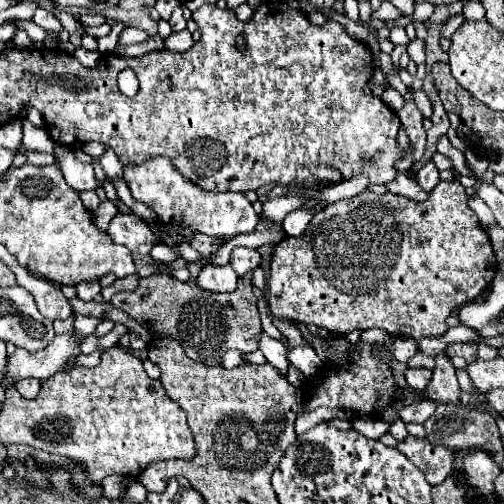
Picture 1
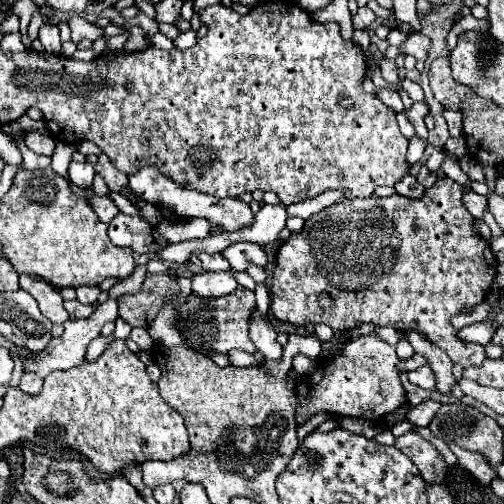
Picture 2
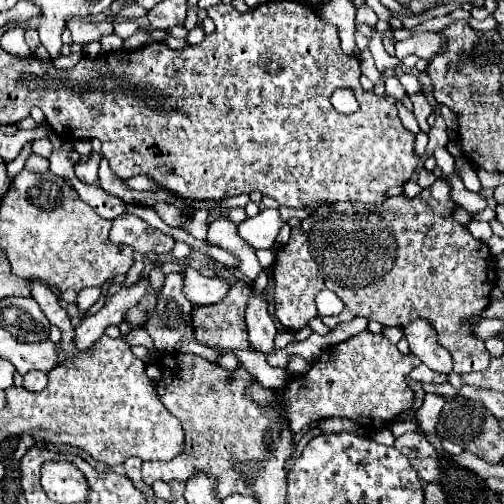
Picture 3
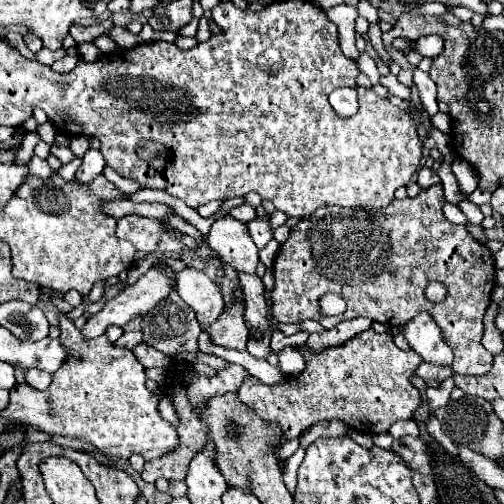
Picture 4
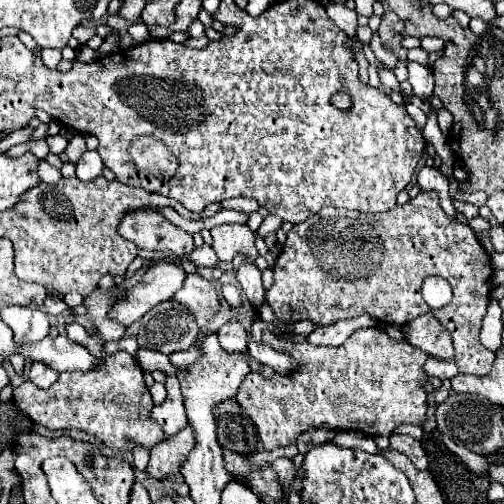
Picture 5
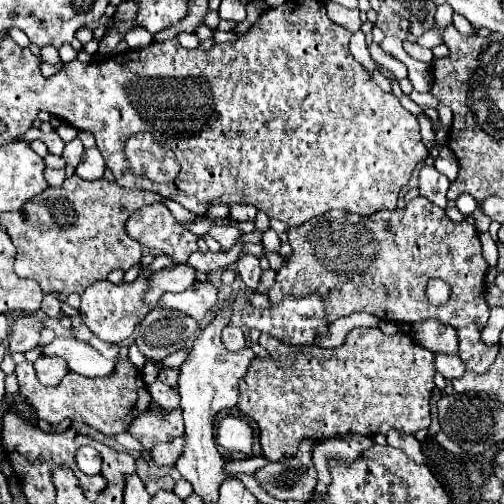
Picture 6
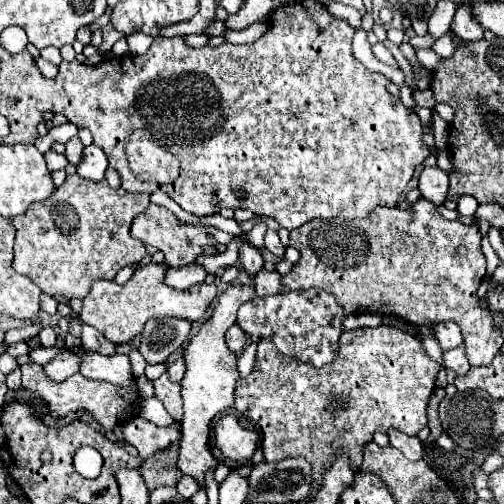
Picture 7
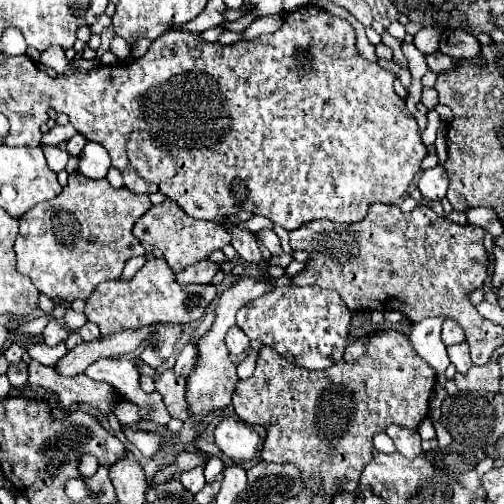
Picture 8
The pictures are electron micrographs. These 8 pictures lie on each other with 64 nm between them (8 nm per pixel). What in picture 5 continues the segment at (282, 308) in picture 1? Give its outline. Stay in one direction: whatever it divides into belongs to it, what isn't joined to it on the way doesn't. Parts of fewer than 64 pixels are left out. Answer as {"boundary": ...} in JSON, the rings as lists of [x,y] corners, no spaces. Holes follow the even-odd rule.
{"boundary":[[[420,192],[416,198],[410,198],[406,204],[396,204],[396,208],[388,210],[388,212],[380,212],[380,214],[360,214],[356,210],[344,210],[344,208],[322,208],[316,216],[310,216],[308,220],[304,220],[304,224],[294,224],[292,230],[288,230],[288,238],[282,246],[282,252],[274,264],[274,284],[272,288],[266,292],[266,302],[270,304],[270,308],[274,310],[276,318],[278,320],[290,320],[290,316],[300,316],[300,320],[308,318],[312,320],[314,324],[318,326],[330,326],[342,318],[354,318],[354,316],[360,316],[360,314],[368,314],[372,316],[374,320],[378,322],[384,322],[384,324],[392,324],[392,326],[404,326],[408,324],[410,320],[414,320],[416,316],[424,314],[424,312],[432,312],[436,316],[436,320],[450,332],[452,336],[452,342],[454,342],[454,350],[456,350],[456,366],[458,366],[458,372],[460,374],[476,374],[476,376],[484,376],[492,370],[492,364],[494,364],[494,352],[490,352],[488,348],[482,346],[480,342],[480,326],[482,326],[482,318],[486,316],[486,308],[488,308],[488,300],[490,300],[490,290],[492,290],[492,282],[488,282],[492,278],[492,264],[490,264],[490,256],[486,254],[484,246],[476,240],[472,228],[468,224],[460,224],[460,222],[454,222],[454,220],[448,220],[448,216],[444,214],[444,210],[440,208],[440,202],[436,200],[436,194],[434,192]],[[428,276],[442,276],[444,280],[450,282],[452,286],[452,302],[448,302],[446,306],[438,308],[438,310],[430,310],[430,306],[424,302],[422,294],[420,294],[420,288],[422,288],[422,282],[424,278]]]}

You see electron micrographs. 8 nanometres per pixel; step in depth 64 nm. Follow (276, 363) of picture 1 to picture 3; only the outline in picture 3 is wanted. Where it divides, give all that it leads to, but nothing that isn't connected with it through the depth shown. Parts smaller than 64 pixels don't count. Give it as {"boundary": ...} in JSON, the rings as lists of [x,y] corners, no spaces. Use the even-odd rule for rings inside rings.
{"boundary":[[[256,294],[250,298],[250,304],[246,308],[246,324],[252,348],[264,354],[272,354],[276,350],[274,336],[278,330],[268,312],[268,304]]]}

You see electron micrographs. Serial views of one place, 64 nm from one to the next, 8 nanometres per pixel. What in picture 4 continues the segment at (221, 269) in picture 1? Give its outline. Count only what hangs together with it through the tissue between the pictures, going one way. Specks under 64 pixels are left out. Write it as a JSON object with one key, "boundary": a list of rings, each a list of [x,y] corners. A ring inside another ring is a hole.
{"boundary":[[[196,268],[178,272],[178,294],[196,312],[201,327],[212,324],[224,308],[220,286]]]}

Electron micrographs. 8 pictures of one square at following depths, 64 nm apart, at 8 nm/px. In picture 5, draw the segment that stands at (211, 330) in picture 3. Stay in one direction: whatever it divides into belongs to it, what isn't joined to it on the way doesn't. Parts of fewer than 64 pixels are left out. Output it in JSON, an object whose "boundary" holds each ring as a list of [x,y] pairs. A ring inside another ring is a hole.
{"boundary":[[[230,320],[218,330],[218,340],[226,352],[246,352],[248,334],[238,320]]]}

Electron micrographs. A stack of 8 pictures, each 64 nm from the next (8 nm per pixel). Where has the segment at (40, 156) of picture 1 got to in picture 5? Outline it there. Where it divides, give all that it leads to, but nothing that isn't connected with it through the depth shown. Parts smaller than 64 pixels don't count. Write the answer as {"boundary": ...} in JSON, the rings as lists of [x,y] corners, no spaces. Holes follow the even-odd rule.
{"boundary":[[[40,160],[40,164],[38,164],[38,176],[40,176],[42,182],[48,182],[48,184],[56,184],[62,178],[60,170],[52,168],[46,160]]]}

